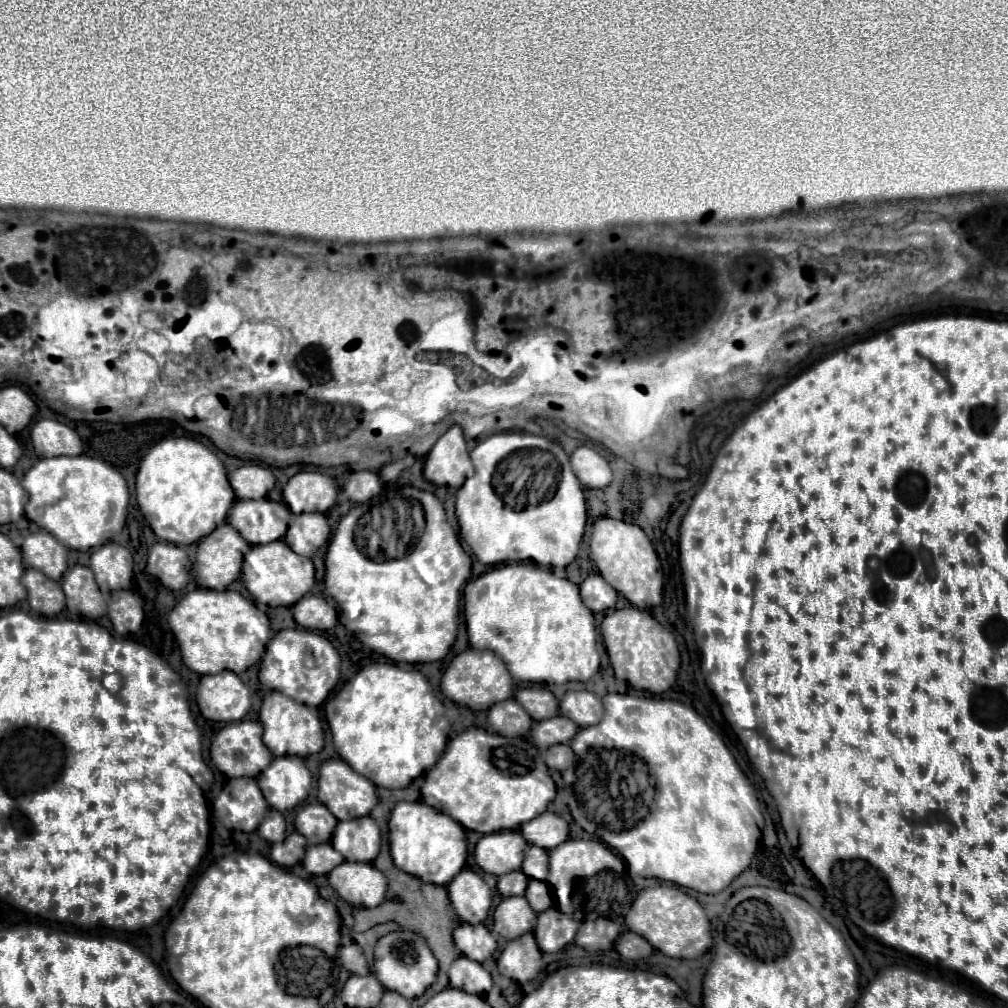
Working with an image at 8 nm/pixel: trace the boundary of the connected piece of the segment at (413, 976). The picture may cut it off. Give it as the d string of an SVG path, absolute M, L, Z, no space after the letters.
M398 929L380 937L374 945L374 975L388 989L402 993L406 999L420 997L436 979L438 963L424 937L410 929Z

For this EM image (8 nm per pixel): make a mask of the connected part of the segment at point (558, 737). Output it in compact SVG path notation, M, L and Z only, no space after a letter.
M564 715L552 717L550 721L538 721L532 725L532 741L540 749L548 749L558 743L568 743L578 731L578 725Z

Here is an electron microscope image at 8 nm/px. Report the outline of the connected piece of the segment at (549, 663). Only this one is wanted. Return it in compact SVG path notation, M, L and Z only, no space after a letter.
M532 561L500 564L484 575L472 579L466 589L464 589L464 619L466 619L466 629L468 629L468 641L472 649L490 649L494 653L498 653L498 657L502 657L502 661L506 661L506 667L510 669L510 675L514 677L514 681L522 681L522 683L548 683L548 685L562 685L568 681L582 681L586 683L590 677L594 677L600 669L600 655L596 651L596 629L594 629L594 615L590 613L590 609L586 609L582 597L580 597L580 589L576 583L566 579L566 568L555 569L555 567L541 566Z

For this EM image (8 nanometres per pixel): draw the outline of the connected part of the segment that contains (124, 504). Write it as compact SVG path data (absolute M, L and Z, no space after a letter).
M86 454L38 459L24 475L22 487L30 495L26 517L48 533L54 533L62 545L74 551L88 551L104 545L114 533L122 531L126 523L130 499L126 479L118 469L102 459Z

